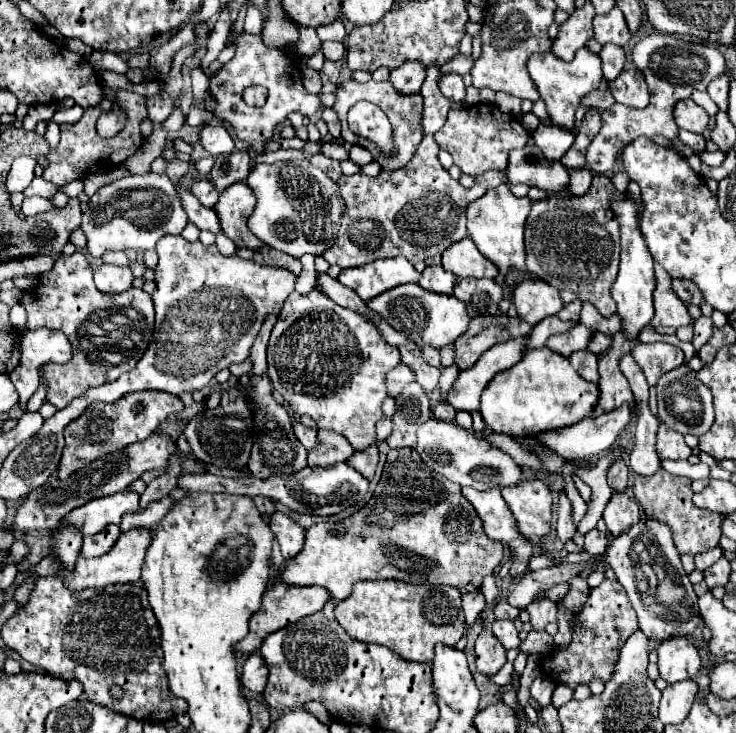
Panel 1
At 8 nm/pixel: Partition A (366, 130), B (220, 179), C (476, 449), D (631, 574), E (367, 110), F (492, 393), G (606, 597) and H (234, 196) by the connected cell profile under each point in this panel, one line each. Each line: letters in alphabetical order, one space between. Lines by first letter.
A E
B
C
D
F
G
H

